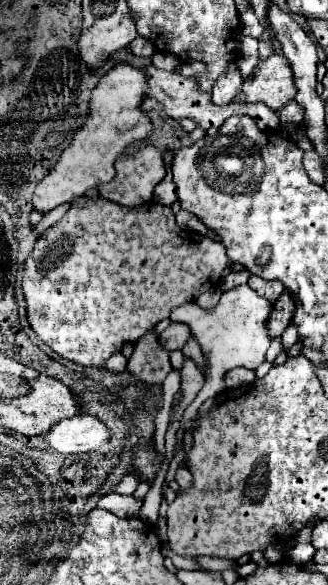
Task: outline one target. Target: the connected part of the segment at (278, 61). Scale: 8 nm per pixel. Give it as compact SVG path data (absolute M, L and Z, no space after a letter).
M273 51L267 59L261 59L253 73L243 83L247 103L261 101L271 109L281 109L297 93L293 81L293 69L283 53Z

